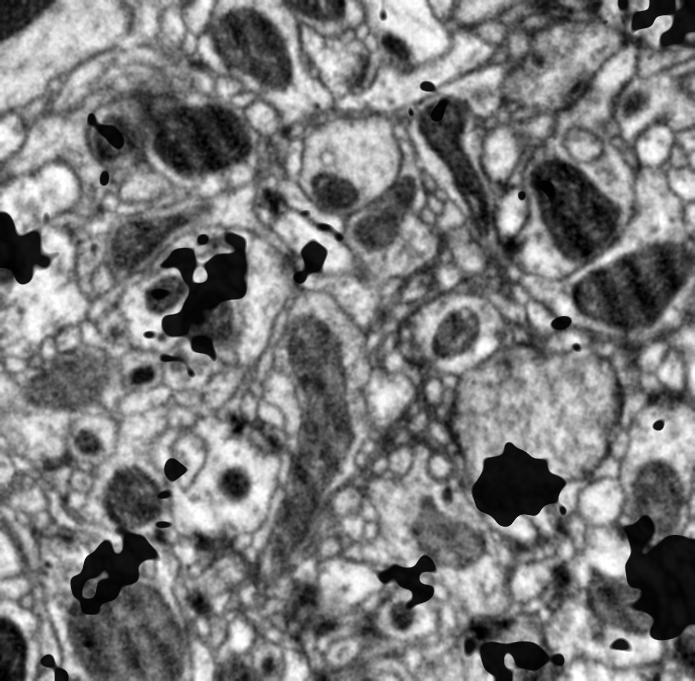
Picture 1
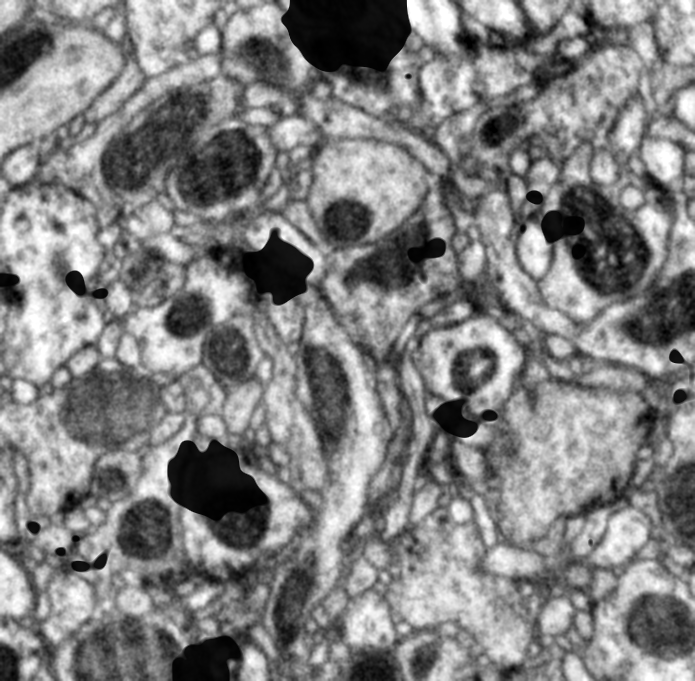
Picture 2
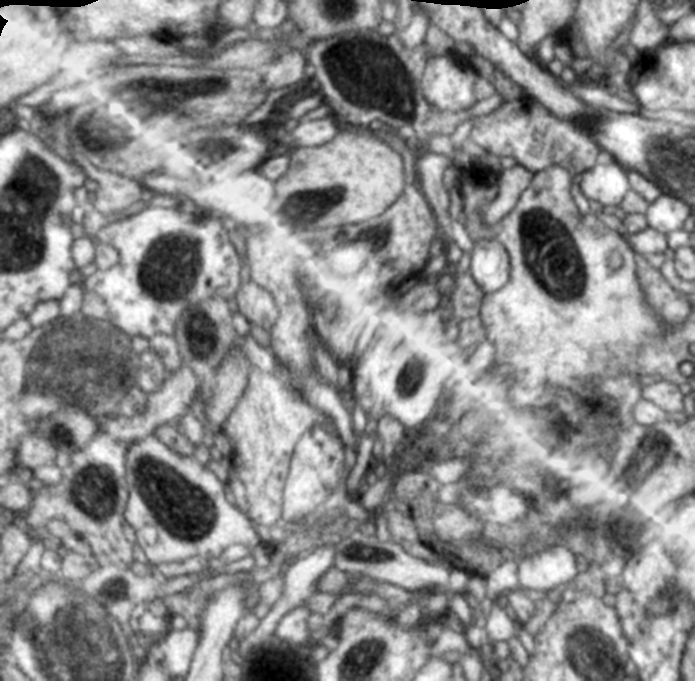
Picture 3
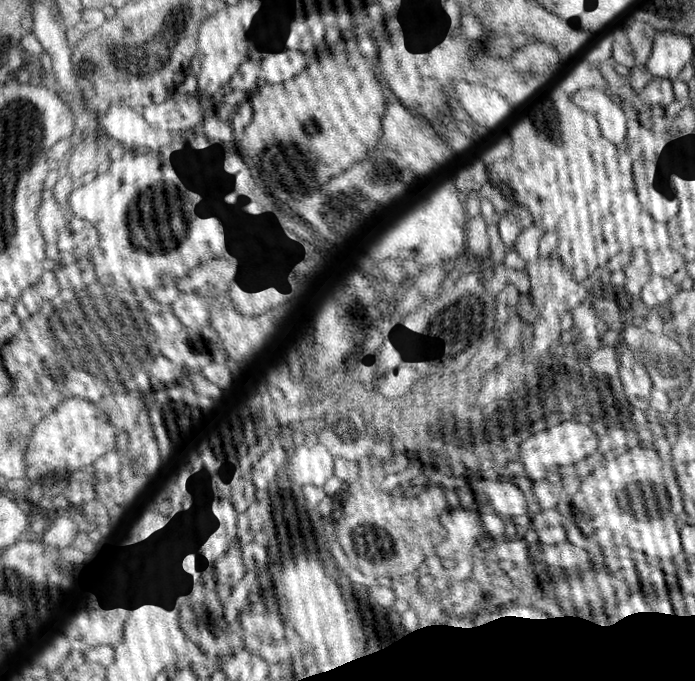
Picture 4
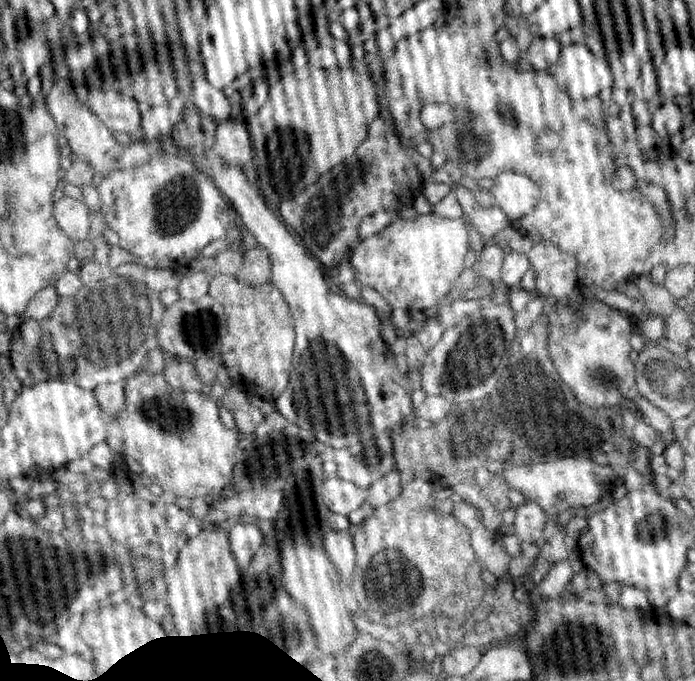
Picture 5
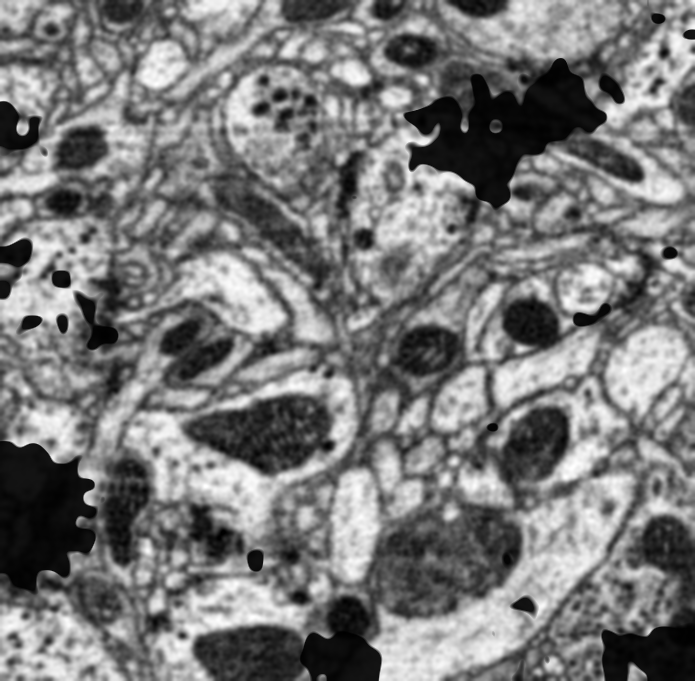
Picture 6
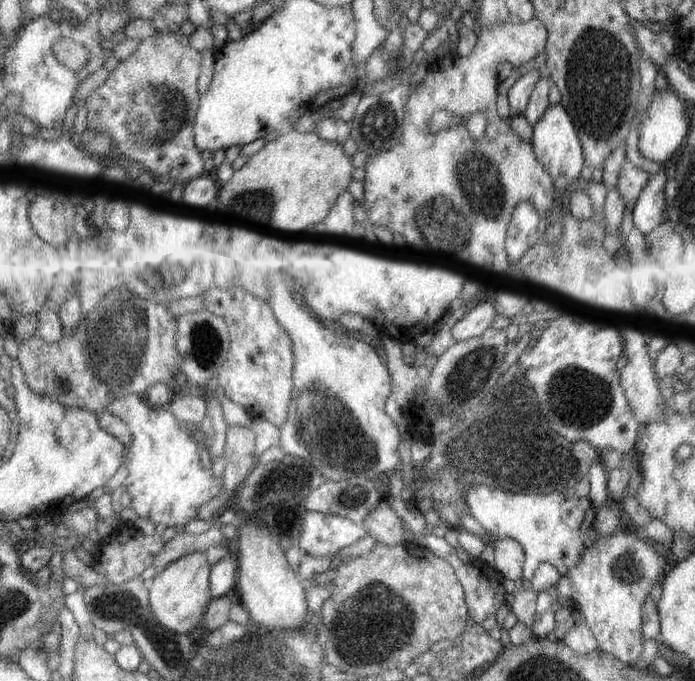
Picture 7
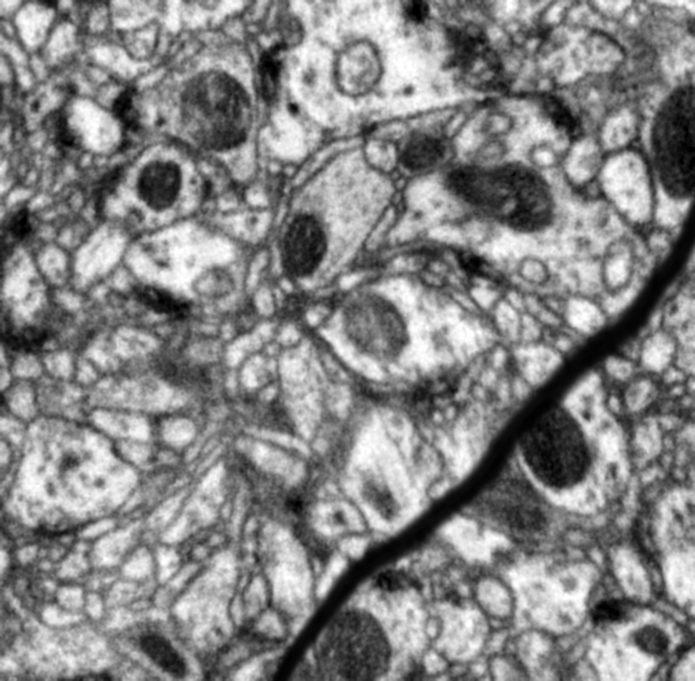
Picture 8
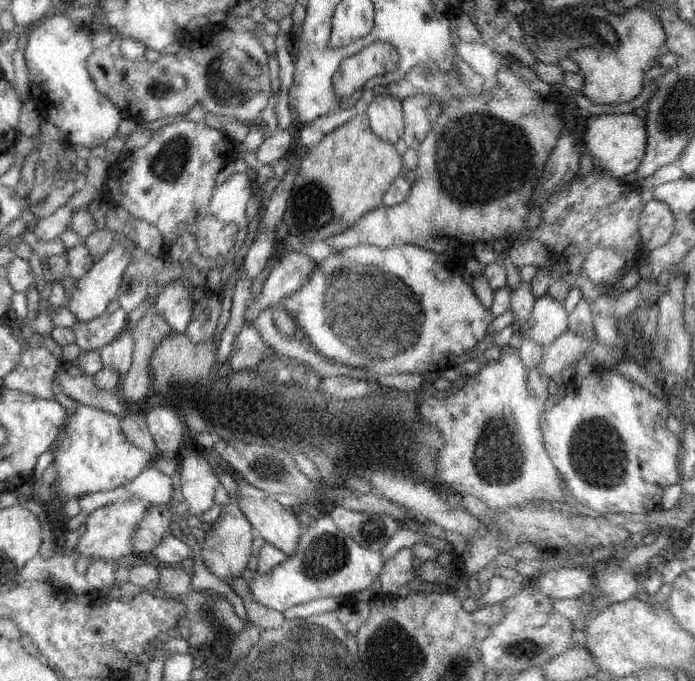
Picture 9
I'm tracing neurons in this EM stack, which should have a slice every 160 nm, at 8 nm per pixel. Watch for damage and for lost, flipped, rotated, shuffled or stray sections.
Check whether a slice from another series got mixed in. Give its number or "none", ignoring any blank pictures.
6

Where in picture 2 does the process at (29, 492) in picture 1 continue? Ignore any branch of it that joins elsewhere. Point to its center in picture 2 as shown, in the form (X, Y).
(56, 540)

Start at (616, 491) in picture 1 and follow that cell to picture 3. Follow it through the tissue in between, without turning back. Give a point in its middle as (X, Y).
(555, 565)

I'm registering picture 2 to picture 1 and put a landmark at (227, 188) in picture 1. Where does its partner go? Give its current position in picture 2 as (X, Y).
(238, 213)

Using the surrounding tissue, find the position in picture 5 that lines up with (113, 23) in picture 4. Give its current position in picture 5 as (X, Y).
(115, 25)

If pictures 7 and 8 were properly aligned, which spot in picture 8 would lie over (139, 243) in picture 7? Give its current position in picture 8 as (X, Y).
(189, 293)

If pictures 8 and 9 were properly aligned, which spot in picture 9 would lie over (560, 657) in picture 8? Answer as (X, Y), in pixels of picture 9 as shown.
(630, 624)

